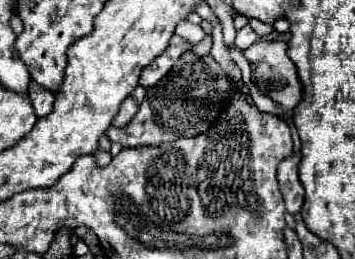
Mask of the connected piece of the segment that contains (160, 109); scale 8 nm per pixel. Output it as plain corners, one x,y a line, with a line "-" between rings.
185,52
169,70
169,74
147,90
147,98
139,106
139,112
133,116
133,120
123,128
109,128
107,136
111,142
119,142
123,148
159,146
181,136
197,136
205,132
217,118
223,102
227,100
229,88
231,84
225,76
225,70
211,54
197,56
193,52

